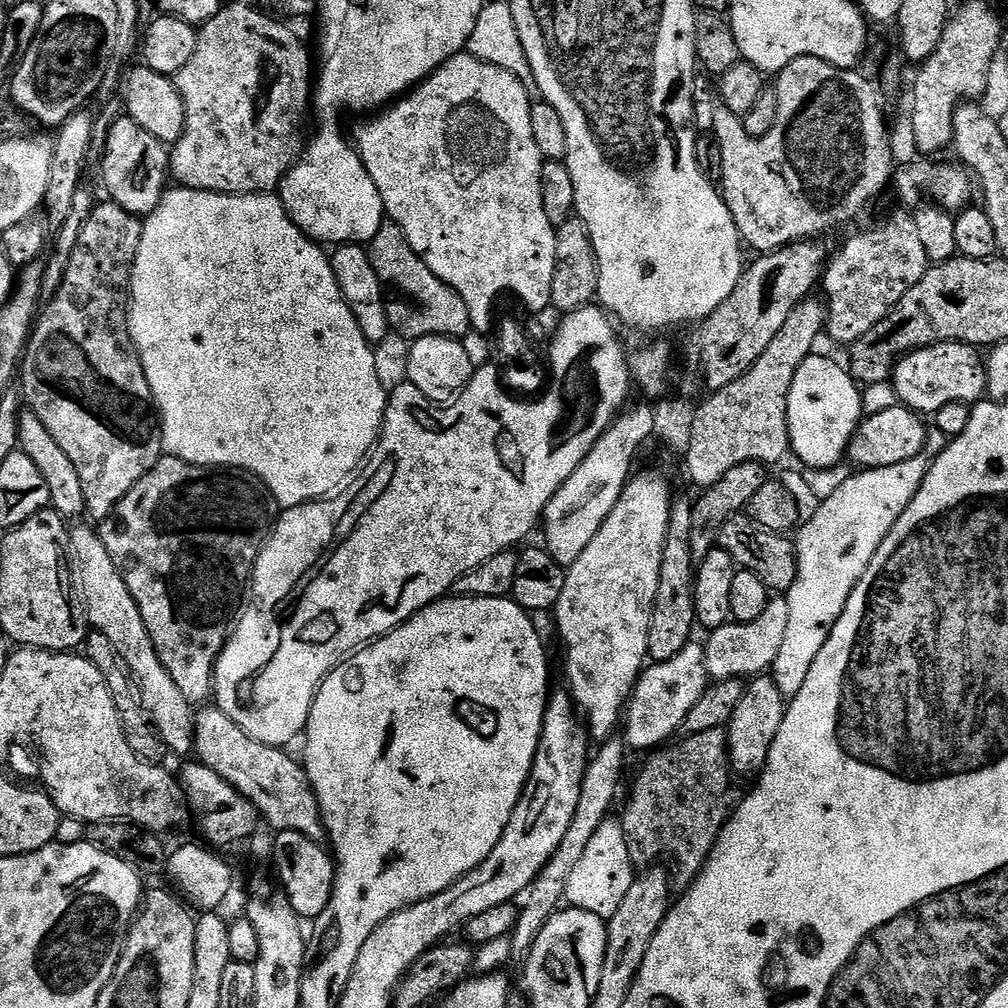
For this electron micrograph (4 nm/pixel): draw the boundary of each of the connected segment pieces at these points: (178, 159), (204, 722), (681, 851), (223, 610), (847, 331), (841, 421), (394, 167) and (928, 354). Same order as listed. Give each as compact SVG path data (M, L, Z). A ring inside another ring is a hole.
M232 4L221 7L214 18L210 18L199 29L196 37L194 58L182 66L182 70L174 78L178 94L182 94L182 102L186 106L186 126L182 138L170 148L170 176L177 185L185 188L196 188L200 192L227 192L230 196L259 196L277 191L282 178L304 155L306 132L304 136L304 115L309 115L314 95L314 60L308 57L304 44L284 24L271 20L264 12L256 8L247 8L244 4Z
M204 706L195 713L196 742L194 756L205 764L214 774L219 774L238 790L240 796L247 798L257 812L261 821L272 827L273 833L297 832L306 834L306 838L323 841L324 820L320 817L318 798L314 786L308 777L308 771L299 759L296 760L283 747L275 748L258 742L234 718L220 711L216 706Z
M722 728L706 730L702 734L685 735L683 739L677 739L649 755L652 757L645 762L644 769L632 784L622 823L626 850L630 850L633 865L652 866L664 862L660 860L669 860L673 864L670 872L675 883L687 886L704 869L704 863L729 818L734 799L732 784L728 781L730 753L727 731Z
M164 454L99 525L100 541L110 550L142 614L162 666L193 706L207 705L213 699L216 660L228 643L229 629L245 603L252 571L277 519L272 491L254 473L200 468Z
M908 210L900 211L904 212L894 213L881 228L850 237L844 249L837 256L835 253L825 267L822 289L828 295L826 336L836 344L850 346L862 334L874 330L929 270L930 261L918 235L915 215Z
M818 356L802 362L798 374L794 374L788 399L788 443L802 463L812 468L832 468L845 459L866 409L860 397L861 385L853 380L851 371L828 356Z
M461 54L447 60L441 68L427 76L421 84L416 85L411 92L385 107L379 114L373 115L354 136L356 153L362 158L362 166L370 178L374 178L374 186L378 186L378 194L384 203L387 219L398 225L402 234L406 234L406 242L434 270L434 274L446 286L460 295L462 302L466 302L468 323L475 331L487 333L492 324L492 303L503 292L513 292L526 307L529 313L540 314L551 305L552 287L556 277L556 228L546 218L546 206L542 206L542 170L546 163L542 150L538 150L538 142L534 142L534 129L530 122L533 97L526 94L526 86L510 70L502 70L493 64L482 62L478 58Z
M931 344L909 352L896 361L896 370L892 374L891 387L896 387L896 396L901 405L921 414L935 414L950 402L962 402L971 405L985 395L988 386L988 373L981 353L970 344Z

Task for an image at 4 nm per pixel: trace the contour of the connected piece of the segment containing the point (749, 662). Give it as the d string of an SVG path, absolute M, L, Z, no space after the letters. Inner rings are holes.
M769 599L762 618L755 622L738 624L729 622L715 629L712 636L704 644L706 654L706 670L713 681L739 680L755 678L771 669L774 658L778 658L778 650L782 647L782 637L786 635L786 625L790 623L790 606L787 599Z

